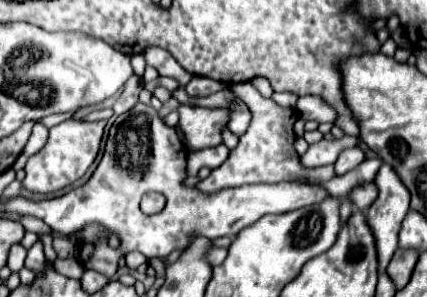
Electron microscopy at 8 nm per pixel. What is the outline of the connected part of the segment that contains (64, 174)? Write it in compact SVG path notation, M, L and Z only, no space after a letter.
M69 118L49 130L47 144L33 154L25 164L25 180L21 182L25 190L35 194L49 194L57 192L69 184L73 184L77 178L81 178L87 168L93 164L99 152L99 144L103 138L105 120L99 122L81 122L75 118Z

